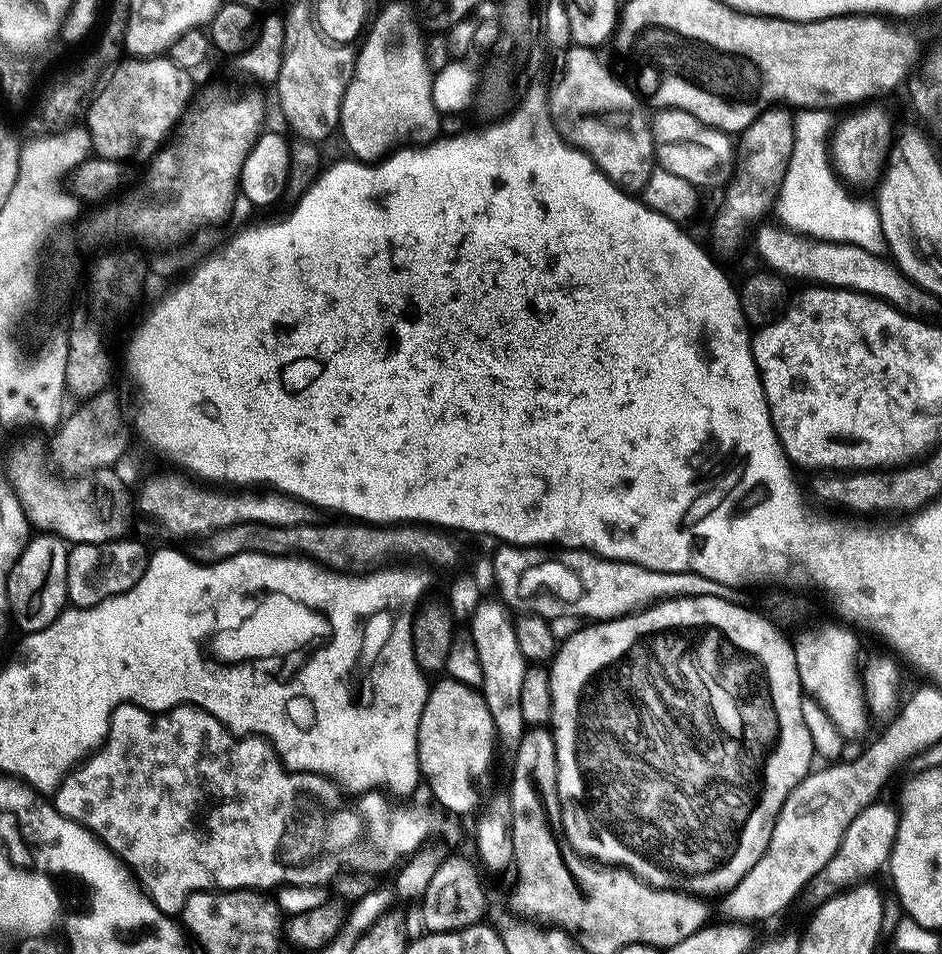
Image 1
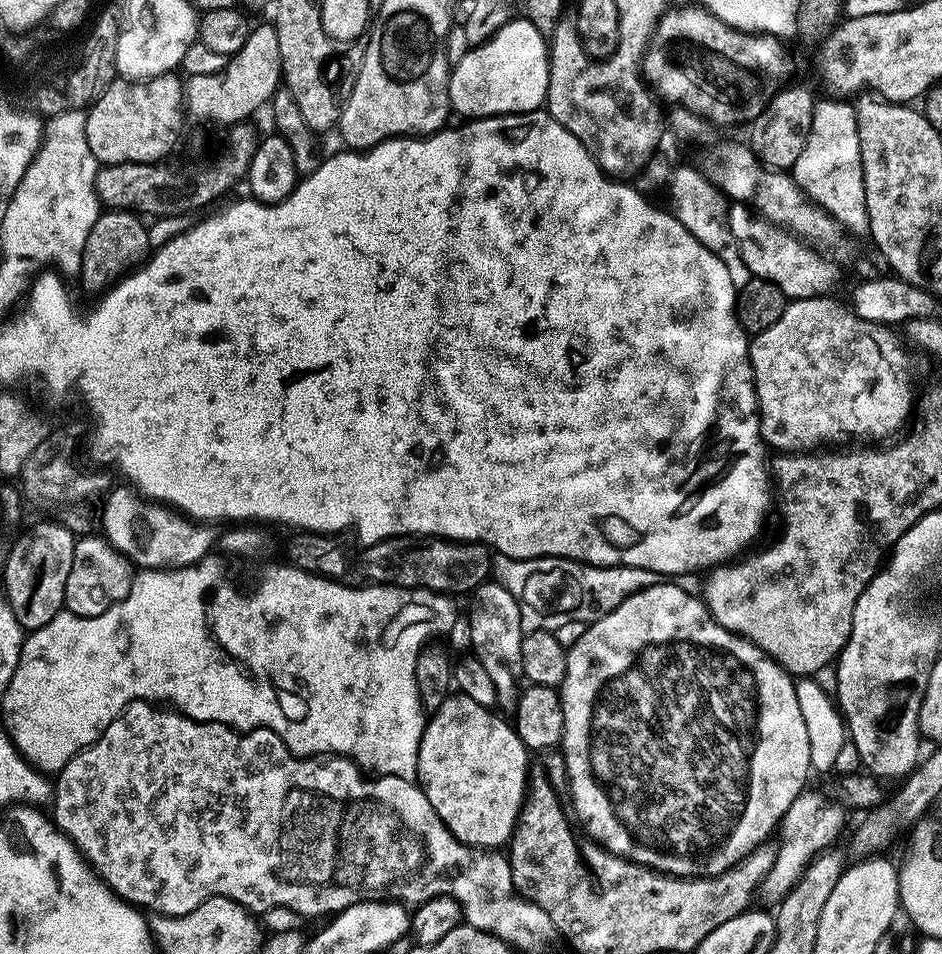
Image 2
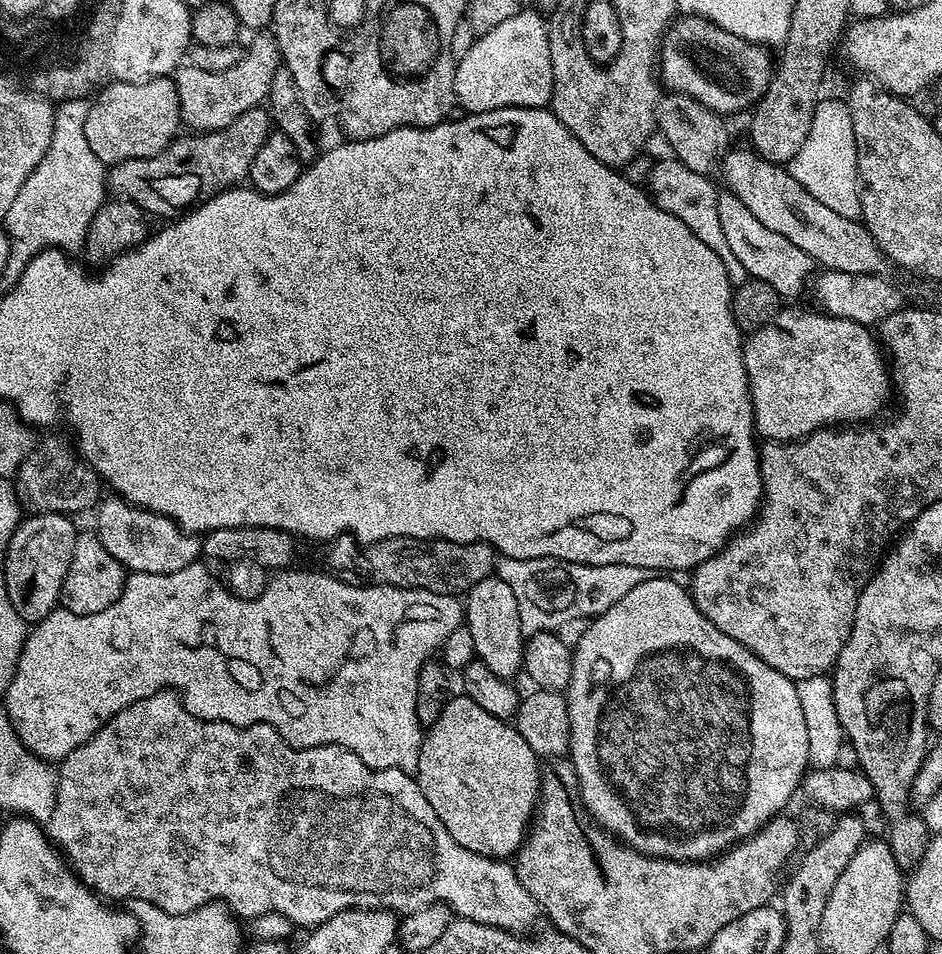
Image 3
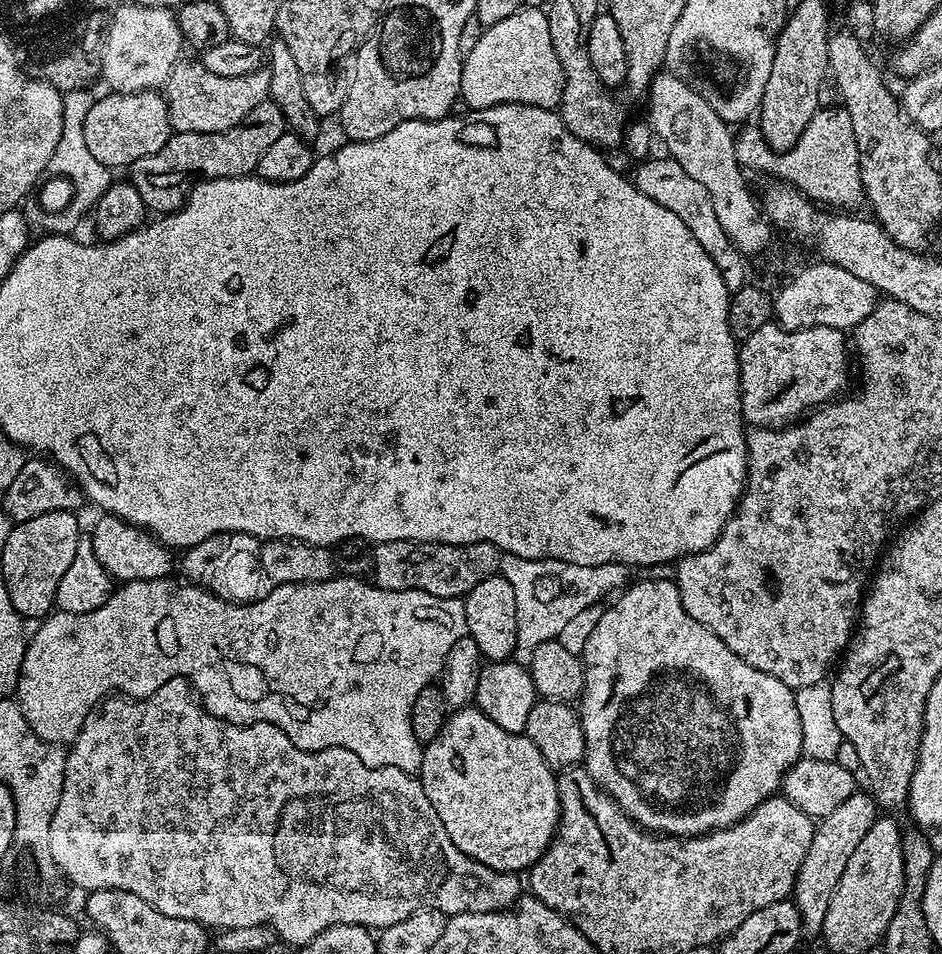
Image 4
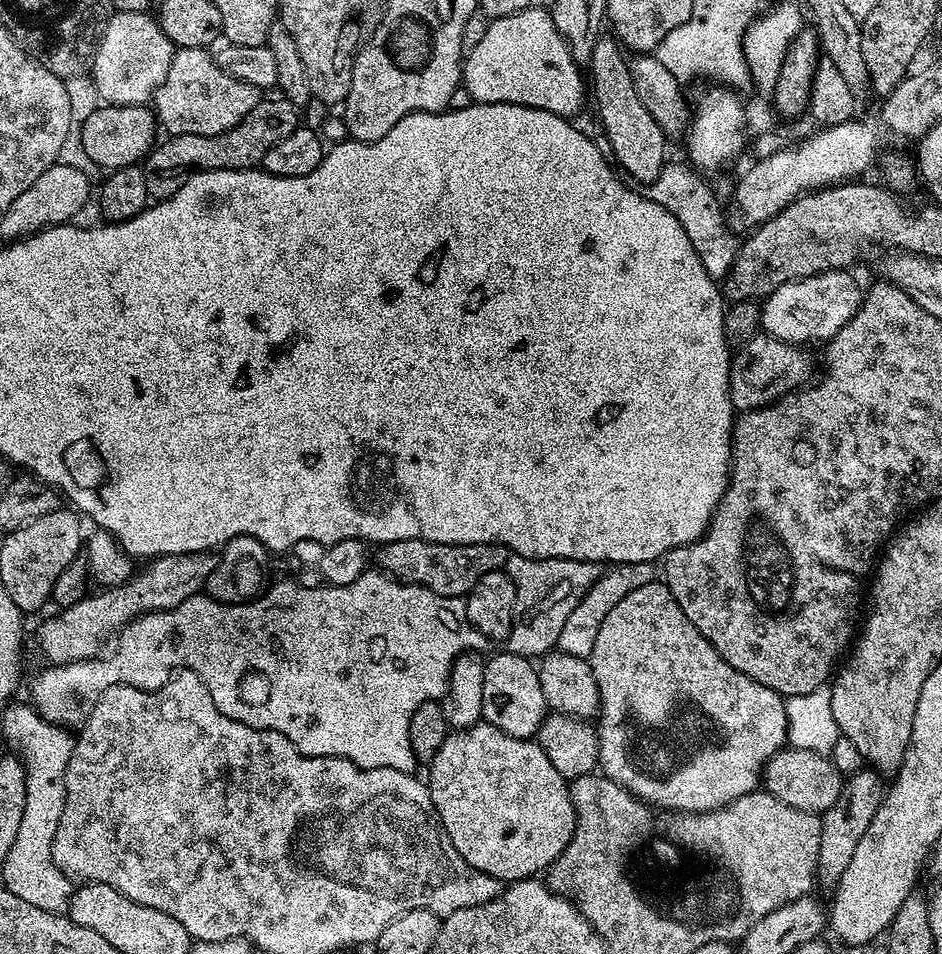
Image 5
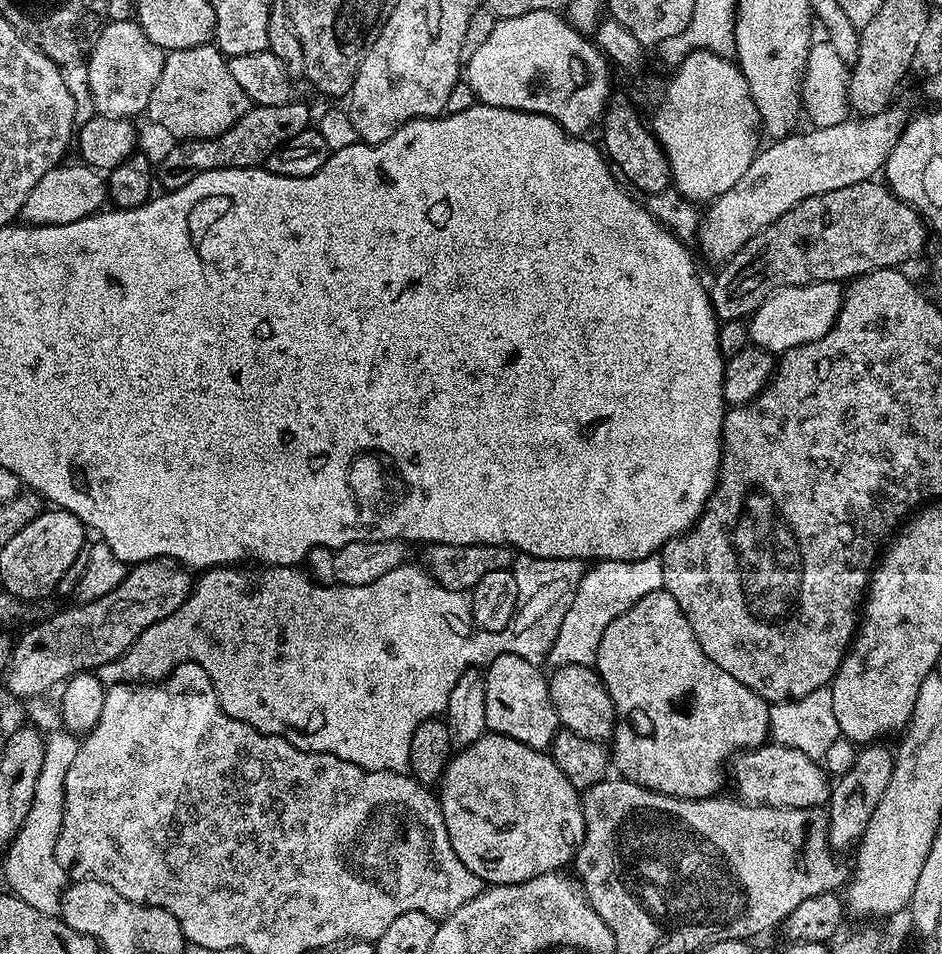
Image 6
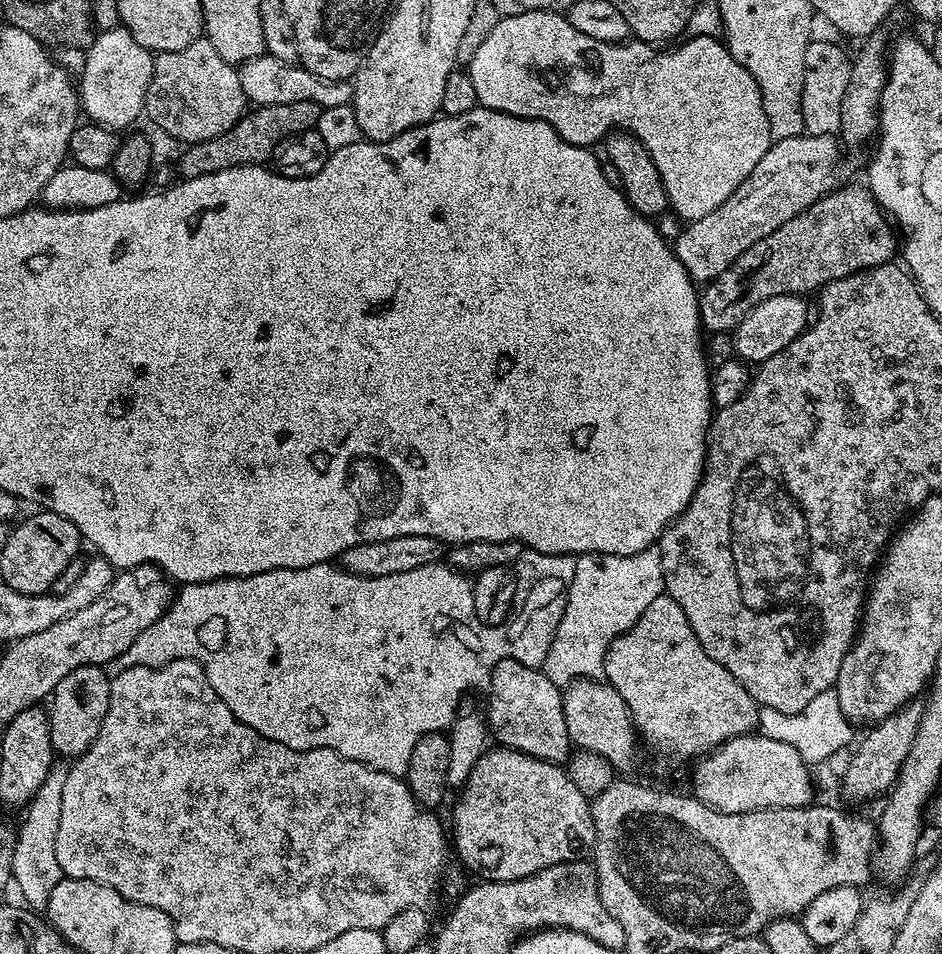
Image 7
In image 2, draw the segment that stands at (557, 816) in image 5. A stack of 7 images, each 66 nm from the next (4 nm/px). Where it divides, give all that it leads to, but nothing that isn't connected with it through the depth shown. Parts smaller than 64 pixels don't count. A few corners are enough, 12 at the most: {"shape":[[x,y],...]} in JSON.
{"shape":[[474,698],[427,717],[415,783],[473,850],[511,841],[529,748]]}

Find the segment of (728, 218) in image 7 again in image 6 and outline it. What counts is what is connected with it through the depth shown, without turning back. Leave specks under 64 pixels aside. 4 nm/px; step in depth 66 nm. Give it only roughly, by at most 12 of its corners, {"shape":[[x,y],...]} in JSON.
{"shape":[[910,119],[812,126],[761,147],[707,205],[728,261],[798,202],[873,179]]}

